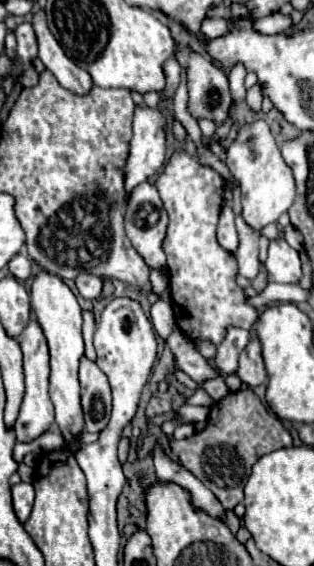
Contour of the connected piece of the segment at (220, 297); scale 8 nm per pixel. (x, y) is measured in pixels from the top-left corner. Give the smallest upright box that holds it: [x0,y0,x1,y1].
[155,151,257,345]

